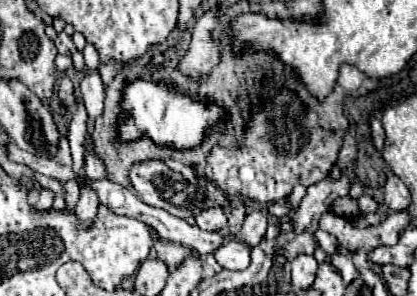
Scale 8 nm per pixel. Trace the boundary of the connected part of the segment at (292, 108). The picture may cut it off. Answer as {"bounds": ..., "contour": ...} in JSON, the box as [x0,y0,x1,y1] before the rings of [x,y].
{"bounds":[206,89,340,203],"contour":[[[282,89],[274,97],[272,103],[268,103],[266,107],[262,107],[258,113],[254,113],[250,117],[244,145],[240,149],[216,147],[212,151],[212,155],[208,157],[206,175],[228,195],[242,193],[258,203],[286,201],[290,197],[294,185],[314,185],[320,179],[324,179],[324,175],[328,175],[328,171],[334,167],[338,151],[340,151],[340,143],[338,143],[336,135],[320,129],[316,113],[308,113],[308,107],[300,99],[296,99],[290,91]]]}

